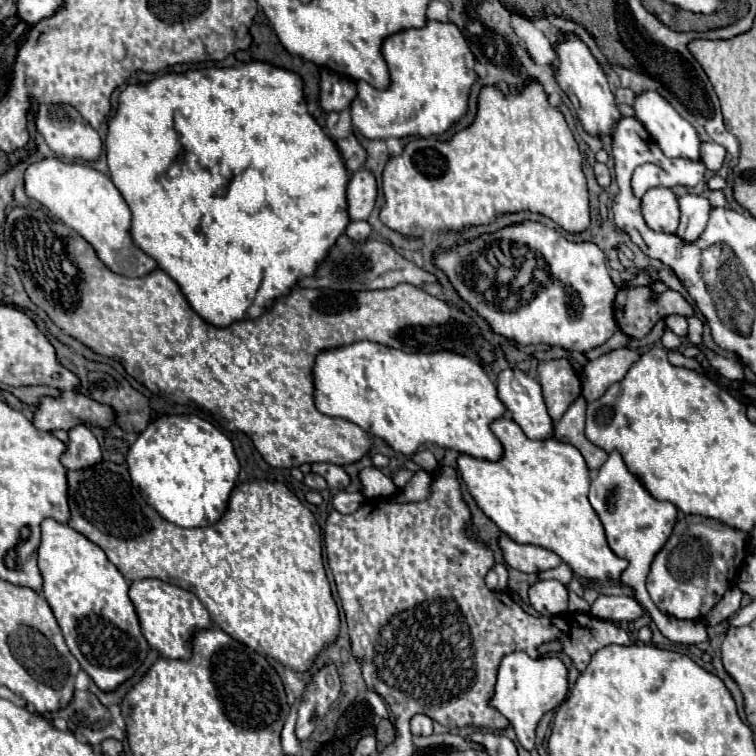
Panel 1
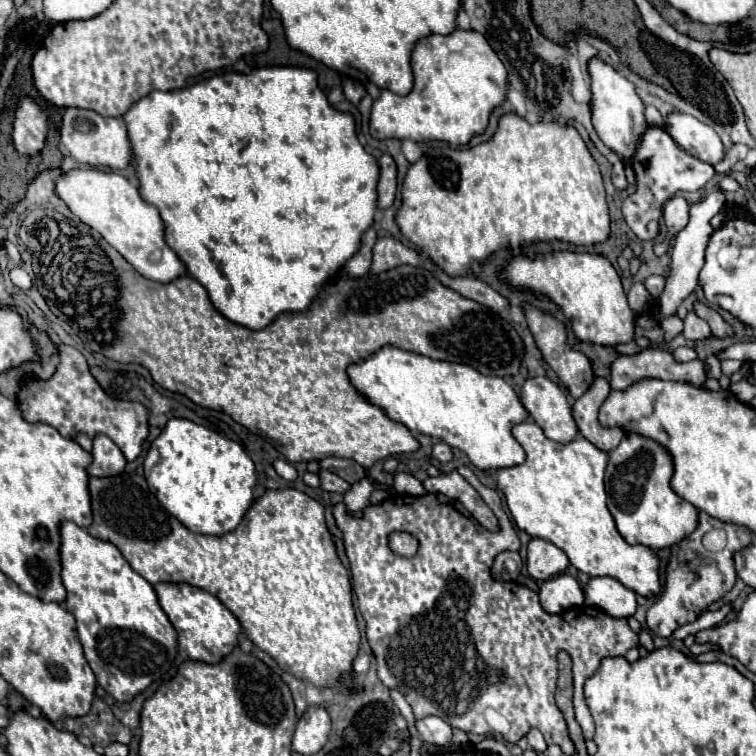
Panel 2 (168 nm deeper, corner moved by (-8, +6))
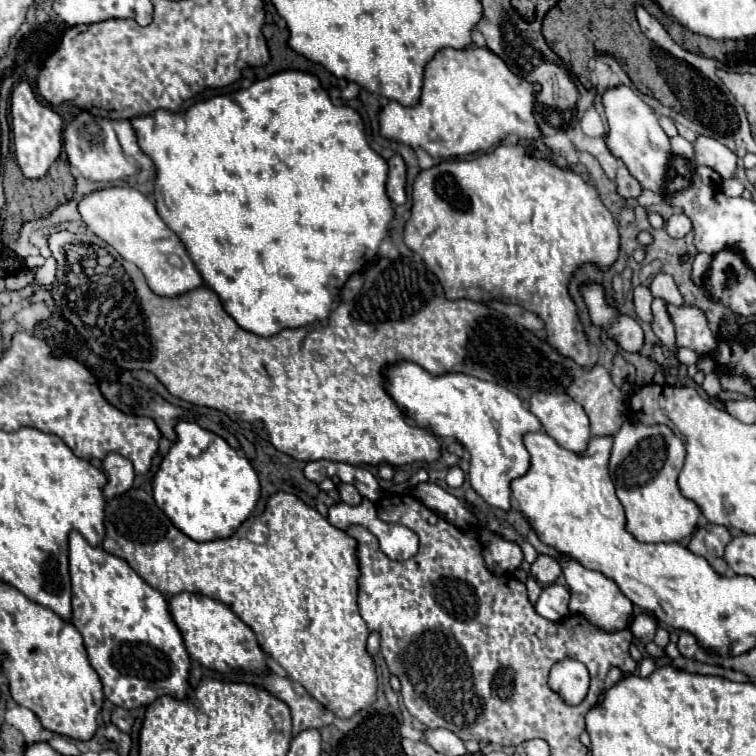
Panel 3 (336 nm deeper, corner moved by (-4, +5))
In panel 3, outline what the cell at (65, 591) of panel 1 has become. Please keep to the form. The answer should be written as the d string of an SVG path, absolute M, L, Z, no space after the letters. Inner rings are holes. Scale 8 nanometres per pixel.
M77 530L69 534L69 574L73 584L71 622L83 636L89 662L101 678L105 698L119 708L149 706L163 694L185 698L189 678L189 654L171 614L167 612L167 598L151 588L143 578L139 578L137 572L123 558L117 558L101 550L99 546L91 546Z

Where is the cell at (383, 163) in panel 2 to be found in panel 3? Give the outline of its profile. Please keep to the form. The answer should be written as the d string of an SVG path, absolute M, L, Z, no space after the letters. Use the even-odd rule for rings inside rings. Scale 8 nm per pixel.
M399 154L391 156L387 160L389 164L389 176L387 176L387 196L393 204L403 204L407 200L405 196L405 162Z

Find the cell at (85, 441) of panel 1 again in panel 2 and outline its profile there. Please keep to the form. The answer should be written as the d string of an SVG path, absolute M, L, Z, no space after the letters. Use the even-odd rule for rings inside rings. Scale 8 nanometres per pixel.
M97 435L93 439L93 463L89 467L91 477L105 477L105 475L119 475L127 465L125 455L121 449L105 435Z

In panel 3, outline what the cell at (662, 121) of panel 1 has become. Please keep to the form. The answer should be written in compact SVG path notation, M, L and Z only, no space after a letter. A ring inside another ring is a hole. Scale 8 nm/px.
M699 134L693 142L693 162L697 166L709 166L715 172L719 172L723 178L735 176L735 166L737 166L737 156L731 152L725 144L717 142L715 138Z

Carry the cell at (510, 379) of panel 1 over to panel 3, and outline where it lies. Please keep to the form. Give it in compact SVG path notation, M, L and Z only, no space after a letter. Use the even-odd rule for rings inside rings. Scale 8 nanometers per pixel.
M537 390L529 398L529 410L539 418L543 430L563 448L583 452L591 438L583 408L567 394Z

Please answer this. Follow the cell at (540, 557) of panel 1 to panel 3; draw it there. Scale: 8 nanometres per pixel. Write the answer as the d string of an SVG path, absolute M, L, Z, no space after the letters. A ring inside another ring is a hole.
M537 554L535 562L531 564L531 574L539 580L539 584L553 584L561 574L561 564L549 554Z

